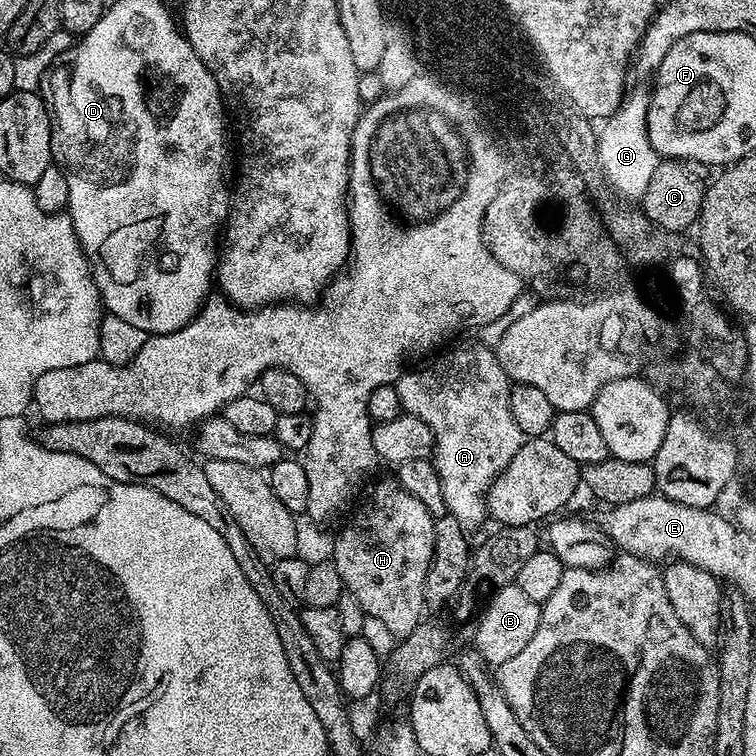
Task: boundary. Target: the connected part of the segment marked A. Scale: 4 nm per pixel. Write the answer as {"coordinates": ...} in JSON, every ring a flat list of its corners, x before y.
{"coordinates":[[483,342,477,344,468,344,465,348,452,348,449,352,441,351,440,357,437,360,429,362,425,368,416,368,405,371,404,375,396,381,395,386,398,390,398,398,400,399,400,407,409,416,416,416,422,422,428,424,430,430,433,432,435,440,434,447,434,463,436,466,436,473,442,482,442,498,448,507,447,515,458,518,464,525,465,529,472,530,475,524,480,524,486,520,486,497,490,486,498,478,498,474,510,462,510,458,514,458,514,454,518,454,518,450,524,445,526,437,522,434,522,430,518,430,518,425,514,423,514,414,510,414,510,398,508,397,508,390,510,381,507,374,502,370,502,366,498,362,495,351,489,345]]}

